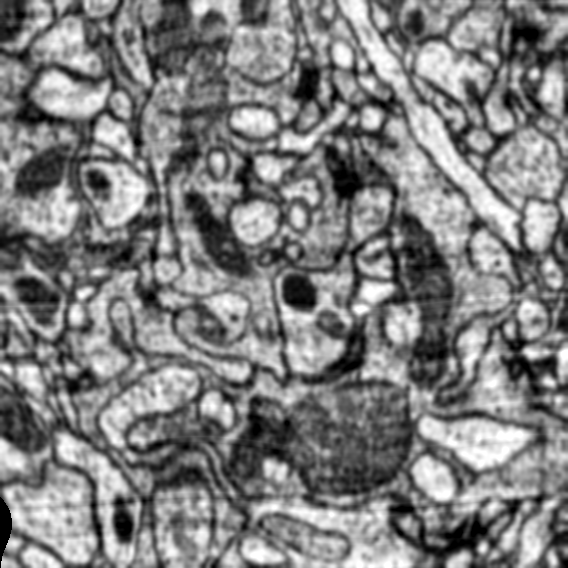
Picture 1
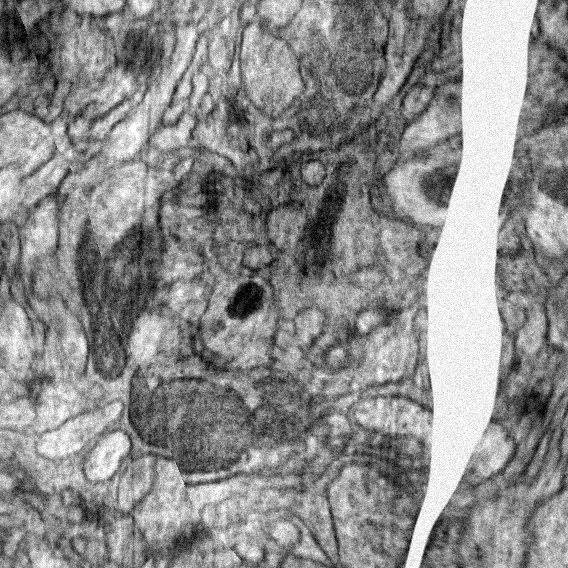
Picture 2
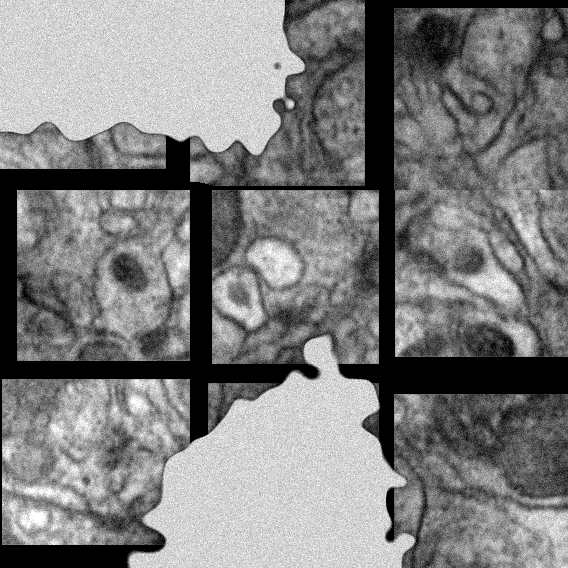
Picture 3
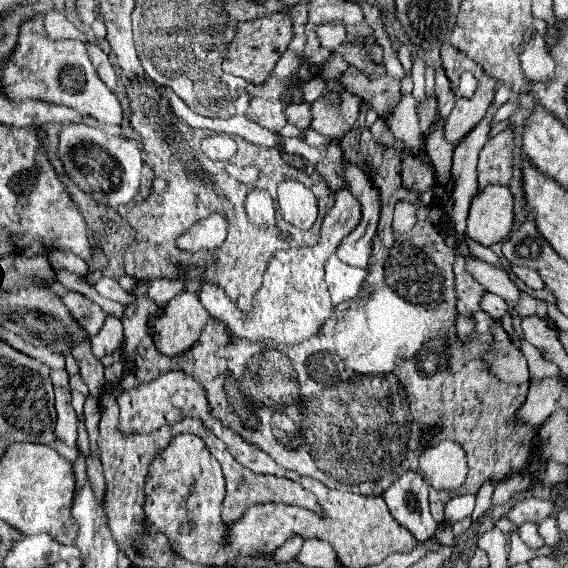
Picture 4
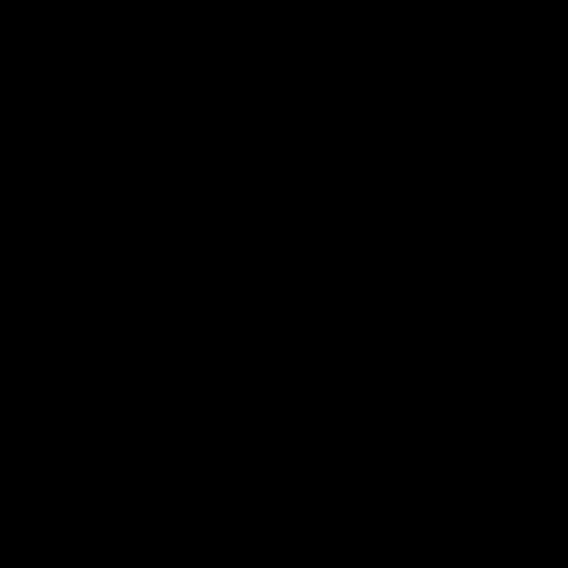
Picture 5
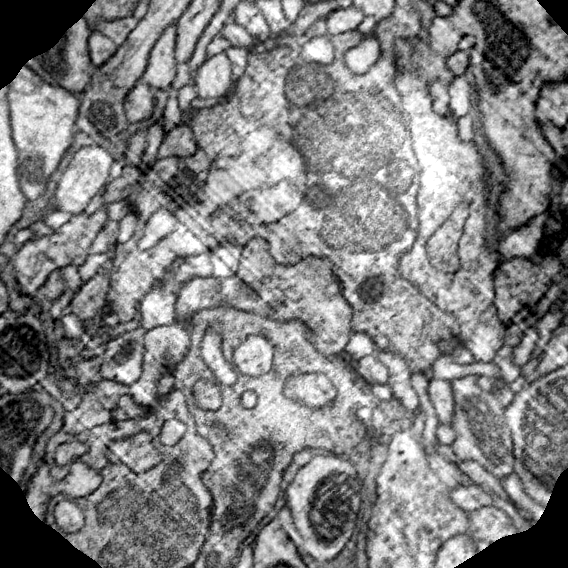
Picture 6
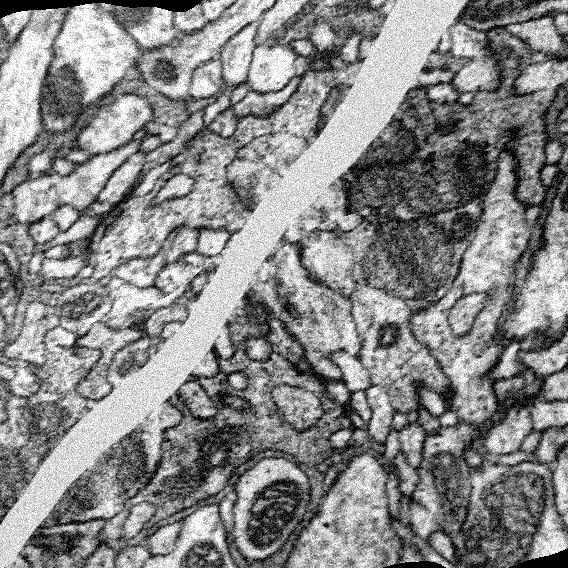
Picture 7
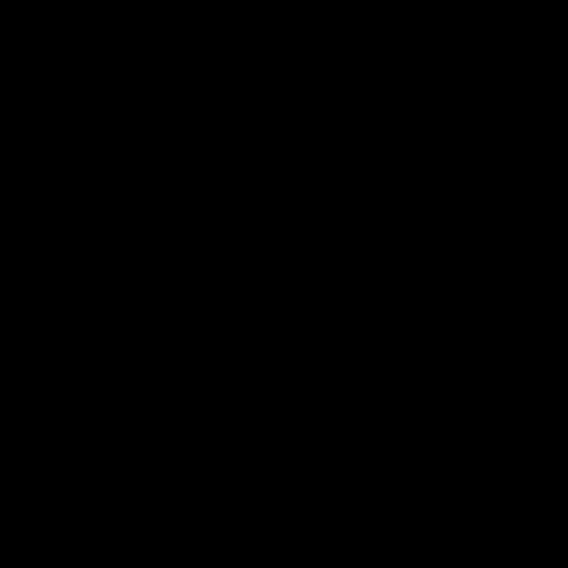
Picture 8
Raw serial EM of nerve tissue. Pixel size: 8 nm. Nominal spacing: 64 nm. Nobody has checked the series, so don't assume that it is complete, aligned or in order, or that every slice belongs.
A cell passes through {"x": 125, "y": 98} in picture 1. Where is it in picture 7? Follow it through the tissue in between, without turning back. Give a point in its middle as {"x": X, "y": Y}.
{"x": 162, "y": 541}

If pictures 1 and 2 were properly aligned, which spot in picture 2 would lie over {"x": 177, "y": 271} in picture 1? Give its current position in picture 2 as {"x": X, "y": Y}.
{"x": 362, "y": 282}

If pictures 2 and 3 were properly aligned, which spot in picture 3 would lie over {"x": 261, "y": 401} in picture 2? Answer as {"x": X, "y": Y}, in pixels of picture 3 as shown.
{"x": 486, "y": 415}

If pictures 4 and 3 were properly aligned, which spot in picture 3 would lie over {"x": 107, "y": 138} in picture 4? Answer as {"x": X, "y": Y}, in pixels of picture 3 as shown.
{"x": 501, "y": 318}

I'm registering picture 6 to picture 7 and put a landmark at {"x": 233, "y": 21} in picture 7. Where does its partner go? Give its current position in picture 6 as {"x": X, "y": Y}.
{"x": 146, "y": 39}

